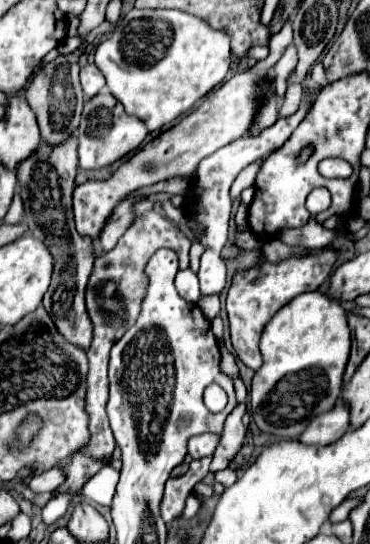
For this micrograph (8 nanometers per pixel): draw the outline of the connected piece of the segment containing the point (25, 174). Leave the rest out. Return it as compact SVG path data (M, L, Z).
M65 141L61 149L49 149L41 143L39 153L23 161L17 169L17 179L21 187L21 197L25 203L25 215L41 215L35 221L29 221L29 233L43 241L49 253L53 255L53 277L51 285L43 297L43 307L53 317L57 329L73 345L89 349L93 325L85 309L85 287L93 271L95 261L95 241L87 235L81 235L75 229L73 221L73 189L77 177L77 141Z

